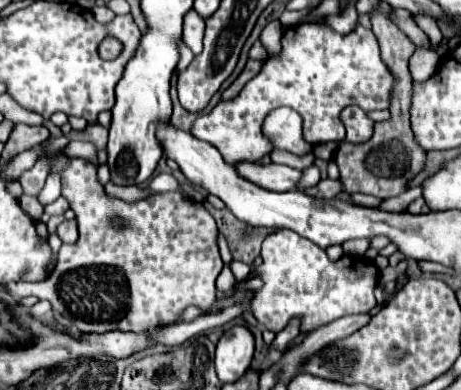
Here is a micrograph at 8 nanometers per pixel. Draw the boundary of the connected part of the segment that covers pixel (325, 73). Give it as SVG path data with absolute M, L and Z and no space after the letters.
M304 22L284 32L280 56L268 58L264 64L264 70L254 80L250 80L236 98L222 100L210 114L198 116L192 126L192 134L216 146L228 164L236 164L240 160L260 162L262 156L272 152L272 144L262 134L262 122L270 110L280 108L280 106L294 108L304 120L304 138L310 144L320 144L320 142L330 142L330 140L342 142L346 134L344 134L344 124L340 122L340 110L352 104L360 106L364 112L386 110L390 102L390 88L392 88L390 72L380 58L376 36L370 30L356 26L356 30L352 30L348 36L340 36L326 24Z

